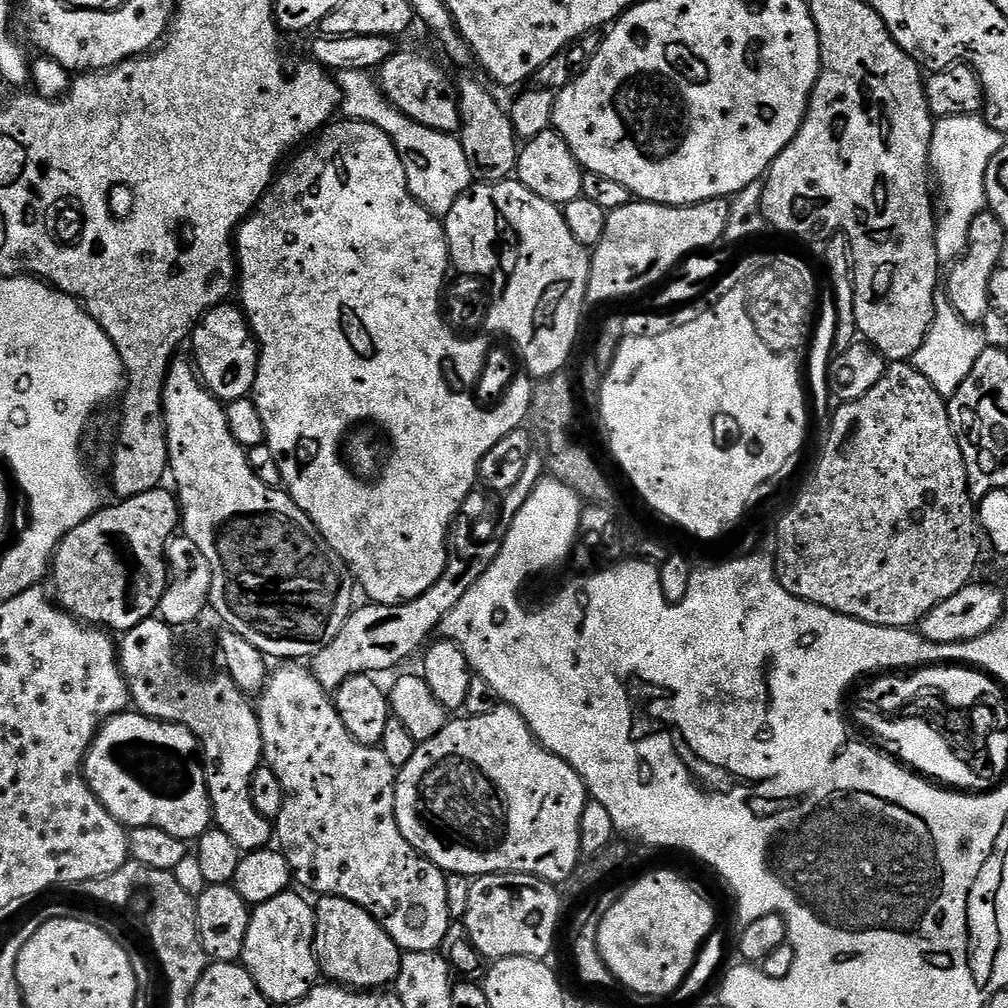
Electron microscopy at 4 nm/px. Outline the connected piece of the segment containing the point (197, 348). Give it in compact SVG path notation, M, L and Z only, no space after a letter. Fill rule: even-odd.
M225 302L213 308L192 331L190 345L195 367L207 388L221 402L247 400L253 395L256 376L260 372L260 346L248 325L243 307L231 308Z

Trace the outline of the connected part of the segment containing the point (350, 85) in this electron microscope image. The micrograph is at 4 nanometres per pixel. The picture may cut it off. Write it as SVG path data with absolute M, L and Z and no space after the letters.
M341 72L338 83L342 89L343 115L349 120L361 120L378 126L378 130L386 133L404 157L412 196L433 216L447 217L474 184L472 164L466 158L466 150L459 139L455 135L422 126L399 112L384 95L384 89L367 72Z

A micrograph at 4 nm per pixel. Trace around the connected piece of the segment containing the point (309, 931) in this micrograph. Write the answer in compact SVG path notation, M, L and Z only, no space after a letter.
M289 890L270 902L255 905L242 958L258 990L262 990L264 997L276 1006L296 1005L317 987L316 976L321 975L316 939L316 909L294 893Z

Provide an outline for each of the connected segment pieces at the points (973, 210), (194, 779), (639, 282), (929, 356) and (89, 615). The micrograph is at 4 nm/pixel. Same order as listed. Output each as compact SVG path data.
M955 116L949 120L936 120L932 130L932 154L930 168L934 180L944 187L944 216L939 217L936 226L936 249L942 254L957 252L963 254L968 250L968 235L970 226L978 214L985 211L988 195L986 194L986 170L990 162L1006 147L1006 137L988 125L988 121L975 116Z
M132 710L115 717L111 723L100 729L95 742L92 743L92 751L89 752L87 760L84 761L84 777L88 779L88 785L98 798L98 802L102 802L102 806L106 806L109 814L129 830L157 828L158 830L166 830L166 834L174 834L174 838L179 840L196 842L213 827L212 798L208 793L208 778L205 765L202 763L201 753L198 751L198 741L193 732L189 728L183 728L181 724L165 724L162 720L152 720L149 716L141 716Z
M707 200L701 204L689 204L686 208L674 208L670 204L649 204L647 202L633 202L622 206L618 210L609 212L606 222L606 234L602 234L602 242L598 242L591 253L592 273L588 281L596 285L596 294L605 301L624 302L627 293L634 293L652 280L670 274L670 270L678 266L684 253L696 245L708 244L720 235L728 220L729 201Z
M937 299L936 316L932 319L932 326L922 346L916 352L914 366L927 378L930 386L938 390L940 396L951 398L962 382L966 382L970 370L974 370L974 362L978 362L986 347L980 330L977 325L966 323L947 299Z
M161 486L146 494L121 499L113 508L103 507L60 543L50 565L50 581L56 587L54 600L59 607L77 620L89 626L103 626L112 634L129 632L157 615L160 600L170 583L169 541L177 535L182 524L177 493L166 489Z

